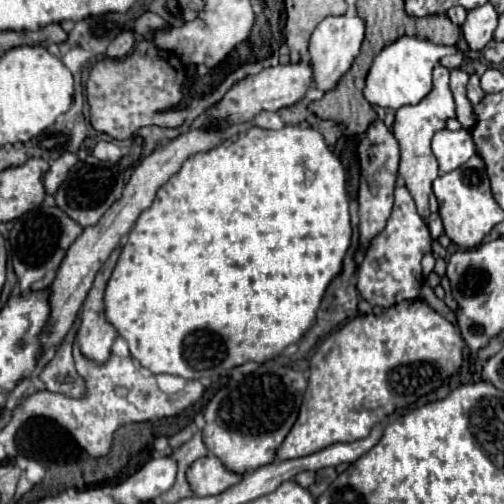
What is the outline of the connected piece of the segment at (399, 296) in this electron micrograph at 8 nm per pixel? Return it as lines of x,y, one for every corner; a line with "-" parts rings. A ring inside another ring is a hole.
396,187
396,199
394,199
394,211
388,219
386,229
372,239
370,247
364,253
362,265
358,265
358,291
360,295
372,305
388,309
394,303
400,303
404,299
416,299
420,295
422,287
422,265
420,259
426,251
430,251
432,239
426,223
416,213
416,205
412,195
406,191
406,187

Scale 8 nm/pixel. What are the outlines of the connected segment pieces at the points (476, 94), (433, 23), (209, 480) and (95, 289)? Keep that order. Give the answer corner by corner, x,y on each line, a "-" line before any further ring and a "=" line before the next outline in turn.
472,73
470,75
470,81
468,81
468,99
472,101
472,103
480,103
482,99
484,99
484,91
482,91
482,87
480,87
480,77
476,75
476,73
=
428,15
416,19
416,35
422,39
430,39
442,45
456,45
460,37
460,27
454,25
446,15
=
214,455
196,459
188,467
186,477
188,477
192,491
200,497
218,495
218,493
226,491
228,487
232,487
240,479
240,475
228,471
=
118,251
110,257
106,267
102,267
94,279
92,289
88,291
88,297
82,305
82,323
78,329
78,343
80,351
86,359
94,363
106,363
110,357
110,347
116,339
114,327
104,317
104,289
112,273
112,265
116,261

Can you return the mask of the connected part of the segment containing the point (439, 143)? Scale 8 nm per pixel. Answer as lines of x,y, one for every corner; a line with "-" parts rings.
442,129
432,139
432,151
440,165
440,173
448,173
466,163
476,153
476,147
470,137
470,131

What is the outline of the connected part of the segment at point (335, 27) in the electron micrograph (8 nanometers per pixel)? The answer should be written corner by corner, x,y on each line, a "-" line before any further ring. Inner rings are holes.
346,15
326,17
322,23
318,23
318,27
314,29
310,37
310,47
308,47
310,65
314,69
312,81
318,91
324,91
324,93
332,91
342,79
342,75
352,67
352,61
356,59
362,39
364,39
364,29
366,25
362,23
360,17
346,17

